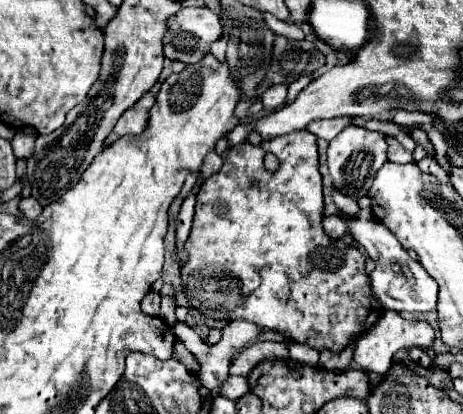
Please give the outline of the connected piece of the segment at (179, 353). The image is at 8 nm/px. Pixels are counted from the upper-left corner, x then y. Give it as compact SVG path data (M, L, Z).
M175 343L175 347L173 347L173 359L177 359L179 363L183 363L191 373L197 373L197 369L199 369L199 361L181 343Z

